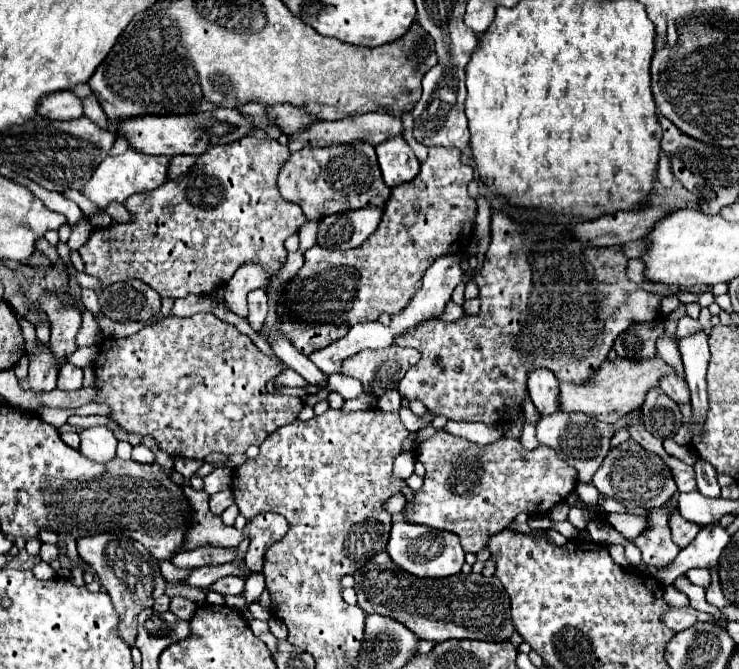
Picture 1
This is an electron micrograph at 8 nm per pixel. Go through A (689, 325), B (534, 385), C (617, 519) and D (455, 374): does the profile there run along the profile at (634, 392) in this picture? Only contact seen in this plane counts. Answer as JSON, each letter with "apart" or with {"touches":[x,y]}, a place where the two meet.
{"A":"apart","B":{"touches":[558,397]},"C":"apart","D":{"touches":[588,379]}}

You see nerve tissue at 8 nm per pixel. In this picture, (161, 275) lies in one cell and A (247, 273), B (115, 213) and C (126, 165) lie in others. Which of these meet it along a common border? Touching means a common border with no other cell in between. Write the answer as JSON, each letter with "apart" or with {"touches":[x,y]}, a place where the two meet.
{"A":{"touches":[249,263]},"B":{"touches":[127,211]},"C":{"touches":[145,192]}}

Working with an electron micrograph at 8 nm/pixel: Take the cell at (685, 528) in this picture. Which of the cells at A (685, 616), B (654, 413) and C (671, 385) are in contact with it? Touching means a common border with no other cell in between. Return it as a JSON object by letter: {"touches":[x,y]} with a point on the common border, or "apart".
{"A":"apart","B":"apart","C":"apart"}

